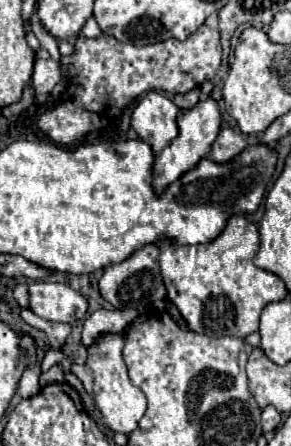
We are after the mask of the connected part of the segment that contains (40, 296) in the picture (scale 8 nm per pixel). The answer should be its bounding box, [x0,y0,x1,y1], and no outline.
[28,282,88,322]

